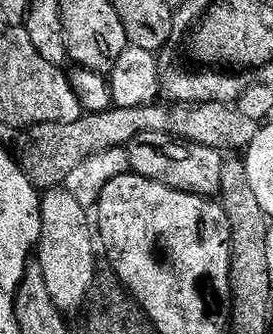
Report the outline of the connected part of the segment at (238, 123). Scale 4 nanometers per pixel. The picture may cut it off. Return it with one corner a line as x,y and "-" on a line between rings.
149,102
137,108
111,107
107,112
89,112
74,122
46,122
23,129
24,141
18,151
20,169
30,178
30,182
37,190
51,190
61,187
70,178
71,172
82,166
86,158
94,158
94,154
106,154
106,150
115,148
127,149
130,141
138,138
138,134
166,134
175,136
177,140
185,140
198,146
210,146
221,154
240,154
254,142
257,121
246,118
235,107
227,104
203,102

